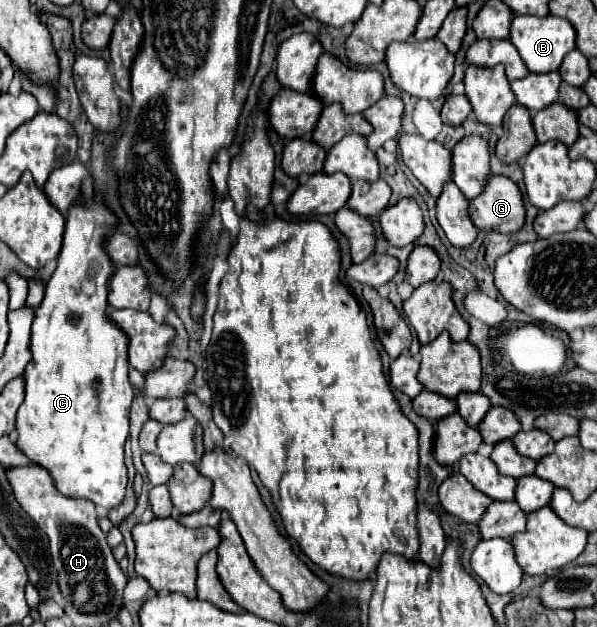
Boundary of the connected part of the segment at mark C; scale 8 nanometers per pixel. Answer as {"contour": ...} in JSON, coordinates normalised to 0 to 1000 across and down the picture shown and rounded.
{"contour":[[[151,316],[124,329],[111,348],[107,392],[97,408],[97,424],[77,450],[77,469],[54,514],[54,574],[40,590],[40,641],[27,667],[27,711],[57,740],[77,746],[90,762],[101,788],[144,794],[168,813],[184,813],[208,797],[211,740],[208,705],[214,695],[214,657],[224,638],[224,622],[214,609],[214,539],[178,507],[181,491],[181,443],[191,421],[174,402],[174,380],[194,360],[194,344],[164,319]]]}

